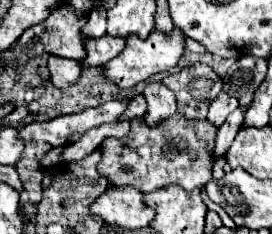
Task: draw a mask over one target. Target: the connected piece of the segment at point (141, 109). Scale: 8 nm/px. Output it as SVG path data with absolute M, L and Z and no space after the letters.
M142 95L132 99L128 108L120 114L120 122L122 120L129 120L135 116L144 116L147 112L146 100Z

